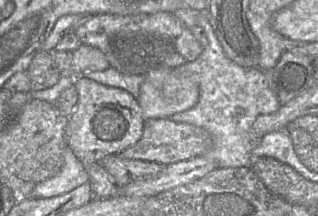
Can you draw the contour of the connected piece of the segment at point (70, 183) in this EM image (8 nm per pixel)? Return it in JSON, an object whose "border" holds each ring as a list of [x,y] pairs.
{"border":[[[67,146],[64,150],[64,163],[61,171],[54,177],[37,183],[29,197],[51,198],[68,193],[88,182],[85,166]]]}

